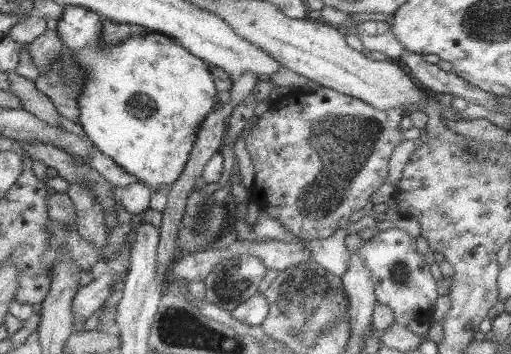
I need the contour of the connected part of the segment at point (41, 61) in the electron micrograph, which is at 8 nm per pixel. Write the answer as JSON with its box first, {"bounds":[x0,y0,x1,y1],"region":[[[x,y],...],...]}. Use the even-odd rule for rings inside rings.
{"bounds":[28,29,62,74],"region":[[[45,29],[28,45],[28,54],[39,74],[43,74],[48,67],[60,56],[62,43],[55,30]]]}

